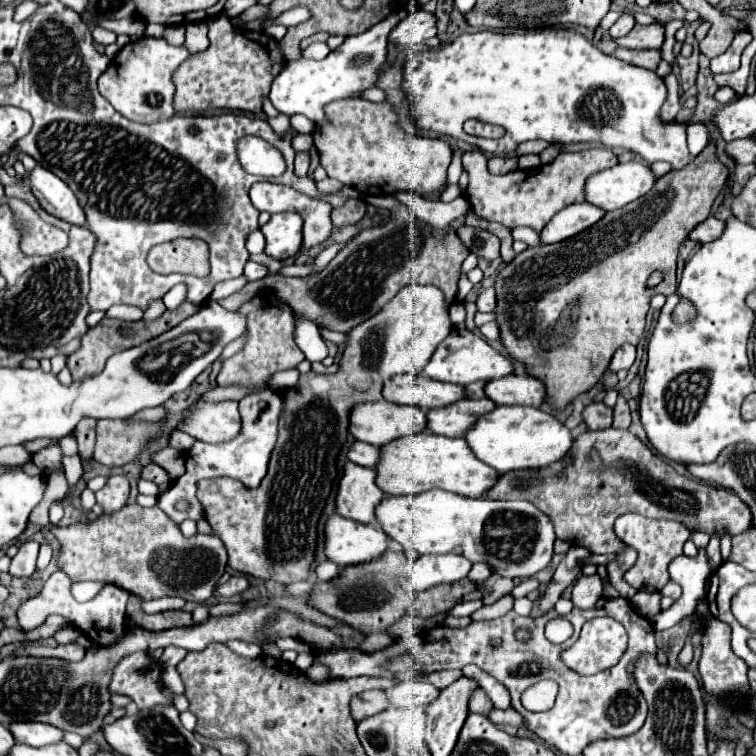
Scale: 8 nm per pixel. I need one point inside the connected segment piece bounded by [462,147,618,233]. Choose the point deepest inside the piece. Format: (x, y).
(531, 197)

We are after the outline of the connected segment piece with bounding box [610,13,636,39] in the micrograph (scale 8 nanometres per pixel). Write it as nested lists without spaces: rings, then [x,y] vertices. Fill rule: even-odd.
[[[626,13],[626,15],[622,15],[622,17],[620,17],[612,27],[610,27],[610,35],[612,35],[614,39],[616,39],[616,37],[622,37],[622,35],[630,33],[634,25],[636,25],[634,17],[632,17],[630,13]]]

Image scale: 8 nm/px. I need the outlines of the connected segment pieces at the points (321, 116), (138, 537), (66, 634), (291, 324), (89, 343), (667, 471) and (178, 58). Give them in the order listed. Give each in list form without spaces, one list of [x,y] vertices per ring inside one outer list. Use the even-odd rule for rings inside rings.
[[[398,11],[394,15],[388,15],[382,23],[376,23],[374,27],[370,27],[370,31],[364,31],[362,35],[352,35],[350,39],[346,39],[338,49],[330,51],[328,57],[324,57],[322,61],[316,59],[296,59],[296,61],[288,61],[282,69],[282,73],[274,79],[272,83],[272,91],[270,91],[270,101],[272,105],[284,113],[284,115],[306,115],[310,121],[314,123],[326,123],[326,113],[324,107],[336,99],[354,99],[354,97],[362,97],[362,93],[366,89],[372,89],[378,85],[380,79],[380,69],[386,63],[386,55],[388,55],[388,37],[390,31],[394,29],[394,25],[398,25],[408,13],[406,11]],[[360,53],[370,55],[370,61],[362,67],[354,67],[352,59]]]
[[[136,503],[126,505],[92,523],[56,527],[54,535],[62,543],[60,569],[64,569],[72,581],[114,583],[144,601],[164,595],[182,595],[186,601],[206,601],[212,597],[226,569],[226,549],[216,535],[186,539],[180,527],[158,507],[144,509]]]
[[[64,627],[64,629],[60,629],[60,631],[54,635],[54,639],[58,641],[58,645],[66,645],[66,643],[72,643],[78,635],[80,635],[78,629],[74,629],[74,627]]]
[[[262,289],[256,297],[252,297],[248,303],[244,303],[238,313],[244,313],[248,323],[246,323],[246,343],[244,347],[226,359],[222,363],[222,369],[218,373],[218,385],[220,387],[230,387],[230,385],[240,385],[240,387],[266,387],[270,383],[270,377],[276,371],[284,369],[294,369],[298,363],[304,361],[304,353],[296,347],[294,343],[294,329],[296,329],[296,317],[294,311],[280,301],[270,289]]]
[[[184,301],[176,311],[166,311],[160,319],[156,321],[136,321],[136,323],[128,323],[128,321],[118,321],[118,319],[108,319],[104,317],[96,327],[88,329],[88,333],[82,337],[82,345],[78,351],[74,351],[72,355],[68,355],[68,369],[72,373],[74,379],[82,379],[84,375],[98,375],[104,365],[106,365],[106,359],[118,351],[124,351],[124,349],[130,349],[130,347],[136,347],[144,341],[150,341],[162,333],[166,333],[166,329],[170,331],[170,327],[176,327],[182,319],[190,317],[196,313],[196,305]]]
[[[604,429],[604,431],[584,431],[576,437],[570,457],[558,461],[544,469],[530,471],[510,471],[500,475],[498,483],[486,493],[490,499],[526,499],[534,503],[540,511],[544,511],[556,529],[556,537],[568,543],[576,543],[586,547],[594,555],[618,555],[628,545],[618,539],[614,533],[614,521],[626,513],[638,513],[648,519],[672,519],[684,523],[692,533],[704,531],[710,537],[718,535],[738,535],[742,529],[750,525],[750,509],[738,499],[736,493],[700,483],[696,479],[684,477],[676,473],[672,465],[668,465],[662,457],[658,457],[652,449],[648,449],[636,435],[624,429]]]
[[[142,37],[136,43],[128,43],[118,51],[114,61],[98,79],[98,91],[120,111],[126,119],[138,123],[156,123],[174,117],[174,71],[190,57],[184,45],[170,45],[166,39]]]

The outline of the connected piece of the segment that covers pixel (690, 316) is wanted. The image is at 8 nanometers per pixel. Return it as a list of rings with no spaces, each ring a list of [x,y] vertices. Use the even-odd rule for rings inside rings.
[[[681,300],[675,308],[672,319],[679,324],[693,320],[697,315],[697,310],[689,300]]]

